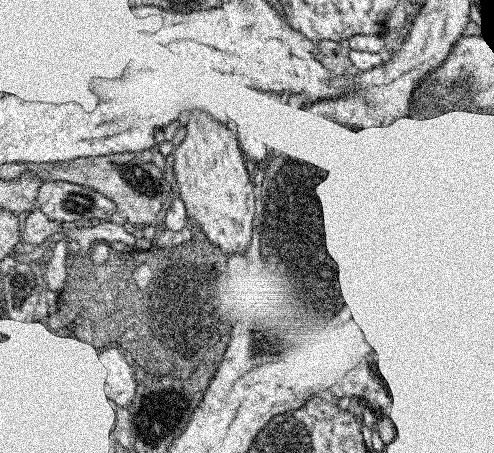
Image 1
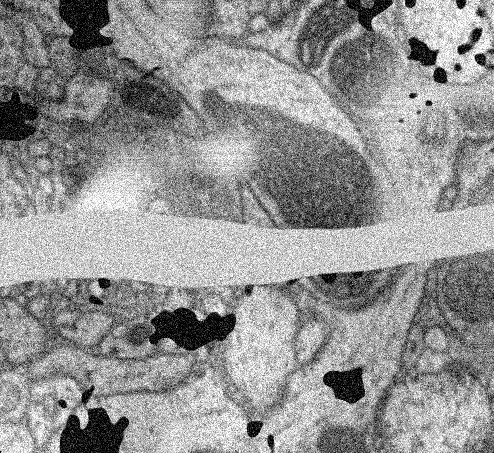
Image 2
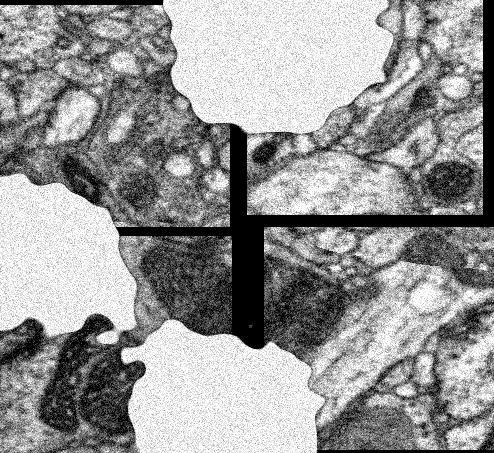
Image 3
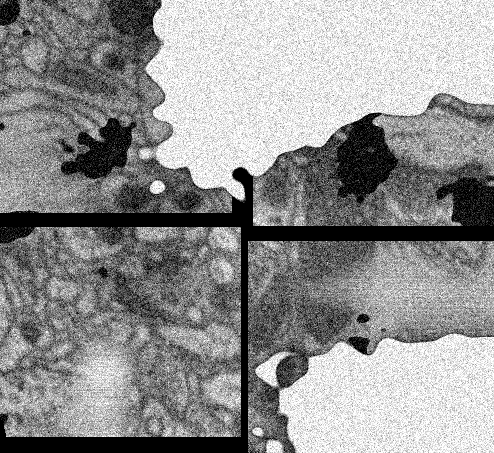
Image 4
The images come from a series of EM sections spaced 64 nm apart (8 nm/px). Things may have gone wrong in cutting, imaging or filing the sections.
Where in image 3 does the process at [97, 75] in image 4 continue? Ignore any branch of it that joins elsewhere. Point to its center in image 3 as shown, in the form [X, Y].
[421, 98]

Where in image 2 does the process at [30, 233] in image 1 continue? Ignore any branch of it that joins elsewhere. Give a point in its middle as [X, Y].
[91, 328]

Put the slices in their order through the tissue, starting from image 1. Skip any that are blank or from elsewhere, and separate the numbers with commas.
1, 2, 3, 4

